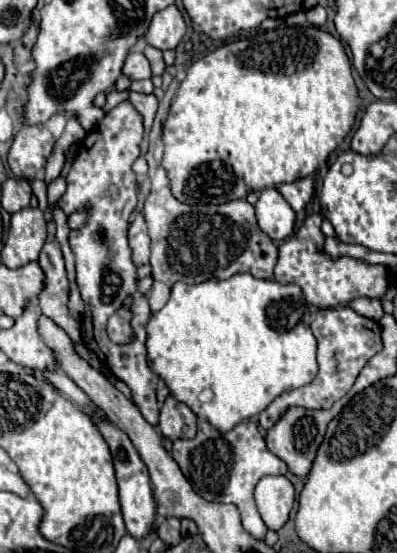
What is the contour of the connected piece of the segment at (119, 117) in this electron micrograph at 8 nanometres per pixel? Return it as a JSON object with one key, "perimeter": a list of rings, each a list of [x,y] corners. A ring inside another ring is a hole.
{"perimeter":[[[122,101],[118,107],[106,113],[106,117],[100,121],[100,125],[84,137],[84,141],[78,147],[78,155],[70,167],[70,173],[66,177],[68,181],[68,191],[66,203],[64,203],[64,213],[72,215],[76,211],[86,211],[88,219],[80,229],[70,231],[70,247],[76,257],[76,285],[82,293],[86,311],[82,317],[82,325],[86,329],[88,343],[92,345],[94,353],[100,357],[102,365],[108,367],[120,381],[124,381],[130,391],[132,391],[132,401],[138,405],[142,417],[150,425],[158,425],[158,403],[156,403],[156,385],[160,377],[148,367],[146,361],[146,323],[152,315],[150,305],[146,297],[138,291],[138,275],[136,275],[136,265],[132,261],[132,251],[128,245],[128,219],[136,207],[136,193],[138,193],[138,183],[136,183],[136,173],[132,171],[132,163],[140,155],[140,141],[144,137],[144,127],[142,127],[142,115],[130,105],[130,101]],[[124,299],[132,299],[132,315],[134,315],[134,341],[128,345],[116,345],[108,339],[106,335],[106,321],[108,317],[118,311],[124,305]]]}

